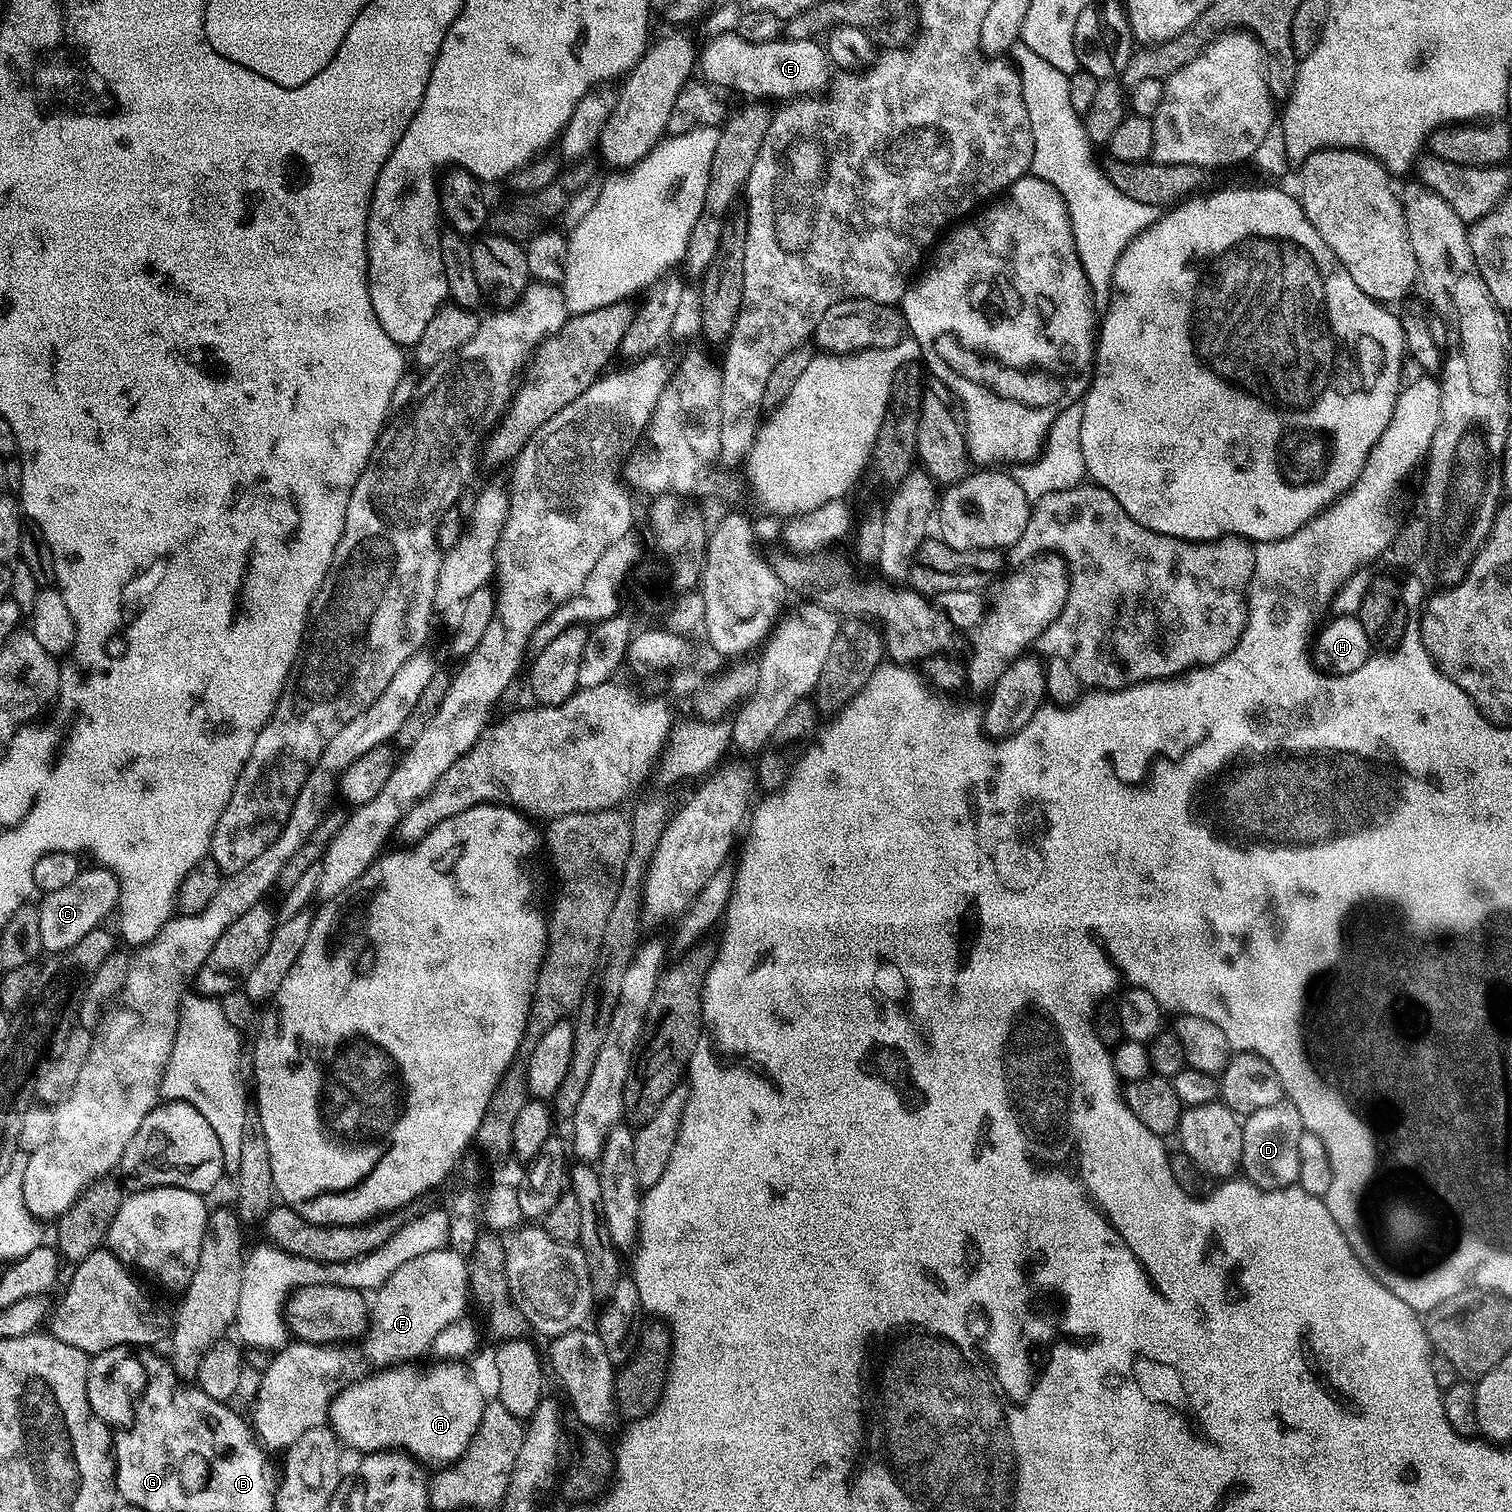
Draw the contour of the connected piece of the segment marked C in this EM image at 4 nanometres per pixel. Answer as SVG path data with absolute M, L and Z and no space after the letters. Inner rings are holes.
M85 867L70 882L70 886L62 886L62 890L54 890L43 897L40 913L34 917L34 923L40 935L39 947L48 952L68 952L75 949L95 928L105 923L104 919L122 900L120 881L111 872L99 867Z

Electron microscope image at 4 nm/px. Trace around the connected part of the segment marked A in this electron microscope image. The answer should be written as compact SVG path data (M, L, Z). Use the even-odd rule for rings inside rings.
M436 1362L433 1368L416 1367L420 1366L386 1368L341 1389L332 1400L327 1423L345 1449L353 1448L360 1454L403 1450L424 1466L451 1466L464 1455L484 1413L483 1390L459 1363Z

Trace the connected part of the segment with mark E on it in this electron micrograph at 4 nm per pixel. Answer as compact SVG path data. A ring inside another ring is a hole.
M734 30L721 32L713 35L713 37L713 40L705 48L702 48L699 53L698 68L699 71L704 71L702 73L703 79L717 89L733 88L734 91L748 96L744 98L763 98L768 102L773 102L772 100L791 102L797 98L808 98L813 94L823 93L820 91L823 88L825 91L829 87L830 75L828 76L828 68L830 69L830 61L828 53L821 45L820 48L816 45L817 41L815 39L789 40L781 38L770 42L750 42L746 38L739 36Z

